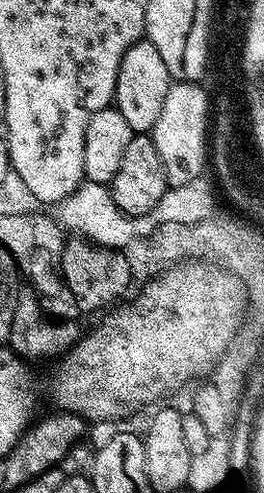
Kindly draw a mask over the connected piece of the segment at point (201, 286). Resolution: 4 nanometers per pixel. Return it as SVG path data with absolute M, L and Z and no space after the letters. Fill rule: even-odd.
M180 266L180 270L172 270L172 274L164 274L164 278L160 278L160 282L148 286L148 290L144 290L143 296L136 298L136 302L132 302L132 306L127 306L123 301L119 305L120 314L114 314L112 318L101 317L97 321L97 326L89 334L87 331L80 341L55 363L55 366L57 365L56 375L52 378L53 400L60 405L57 407L61 411L76 414L89 423L112 422L115 418L128 418L135 410L140 410L143 406L158 401L159 398L162 398L162 400L167 399L172 391L178 389L180 384L185 384L191 378L203 379L204 373L207 375L216 369L226 346L235 334L241 333L242 330L240 322L240 286L236 286L236 282L232 282L232 278L228 278L228 274L220 274L220 270L212 270L208 266Z

